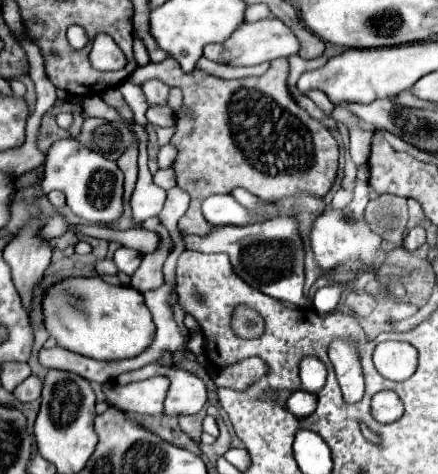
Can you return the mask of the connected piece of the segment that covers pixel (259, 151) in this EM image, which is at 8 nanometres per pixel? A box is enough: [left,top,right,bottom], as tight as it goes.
[128,57,338,235]

